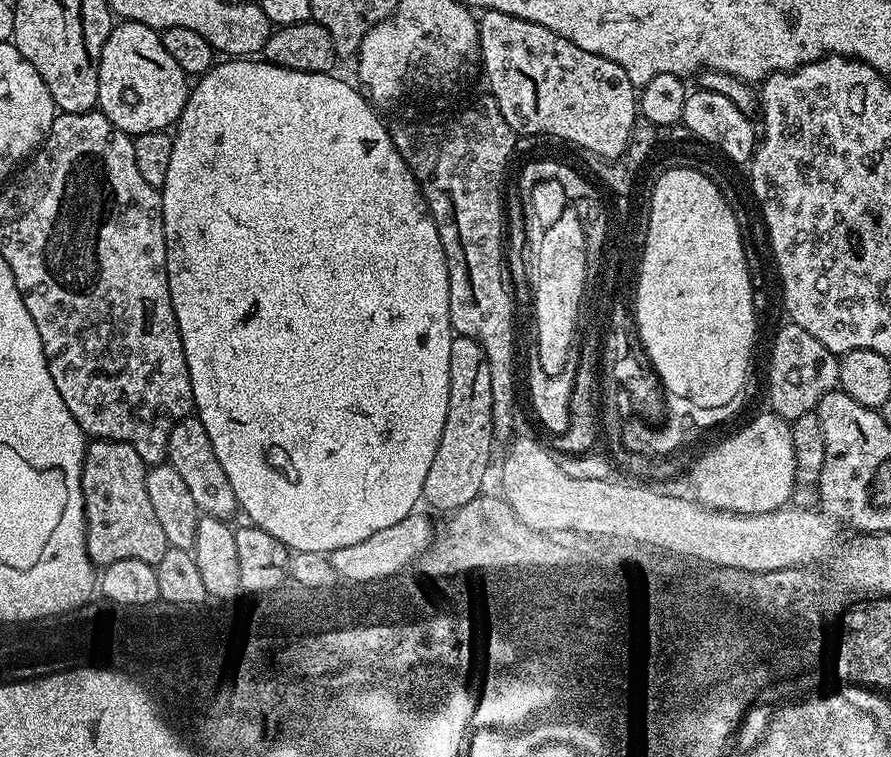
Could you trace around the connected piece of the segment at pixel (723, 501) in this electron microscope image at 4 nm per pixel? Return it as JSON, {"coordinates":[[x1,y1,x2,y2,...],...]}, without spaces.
{"coordinates":[[764,410,761,416,754,417,745,428,738,429,733,436,726,437,721,444,714,445,709,452,702,453,692,464,692,480,700,491,699,499,710,509,762,514,785,507,791,501,788,499,792,496,792,488,797,487,794,442,789,421,771,410]]}

